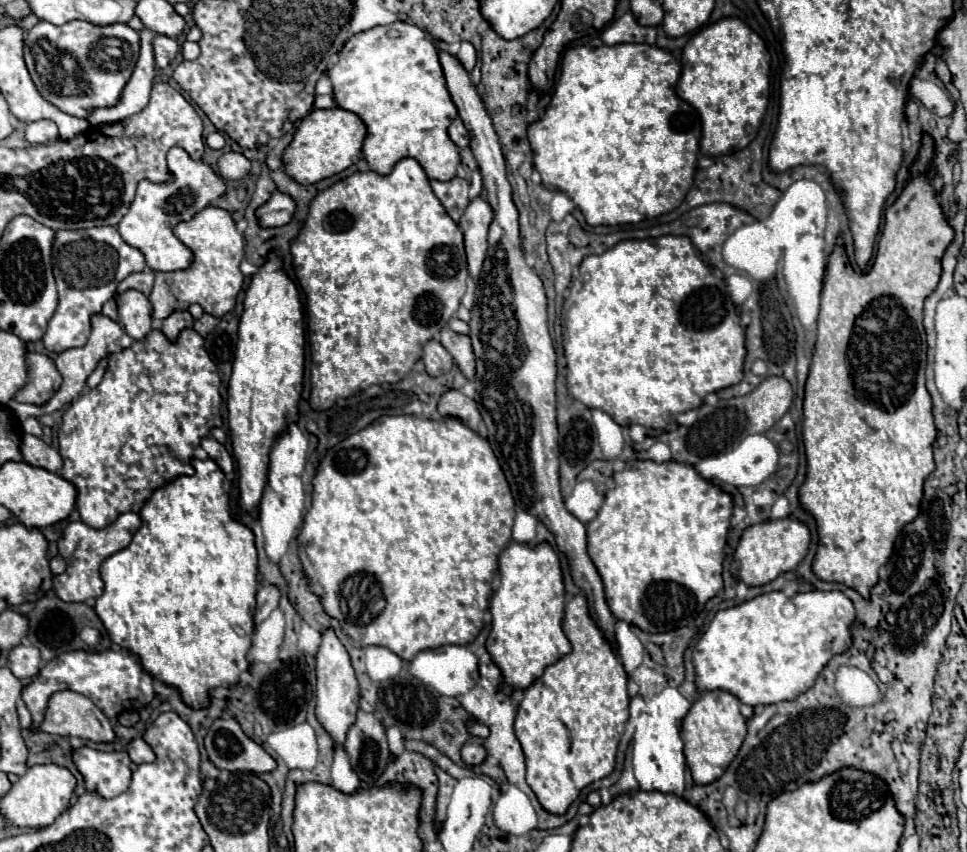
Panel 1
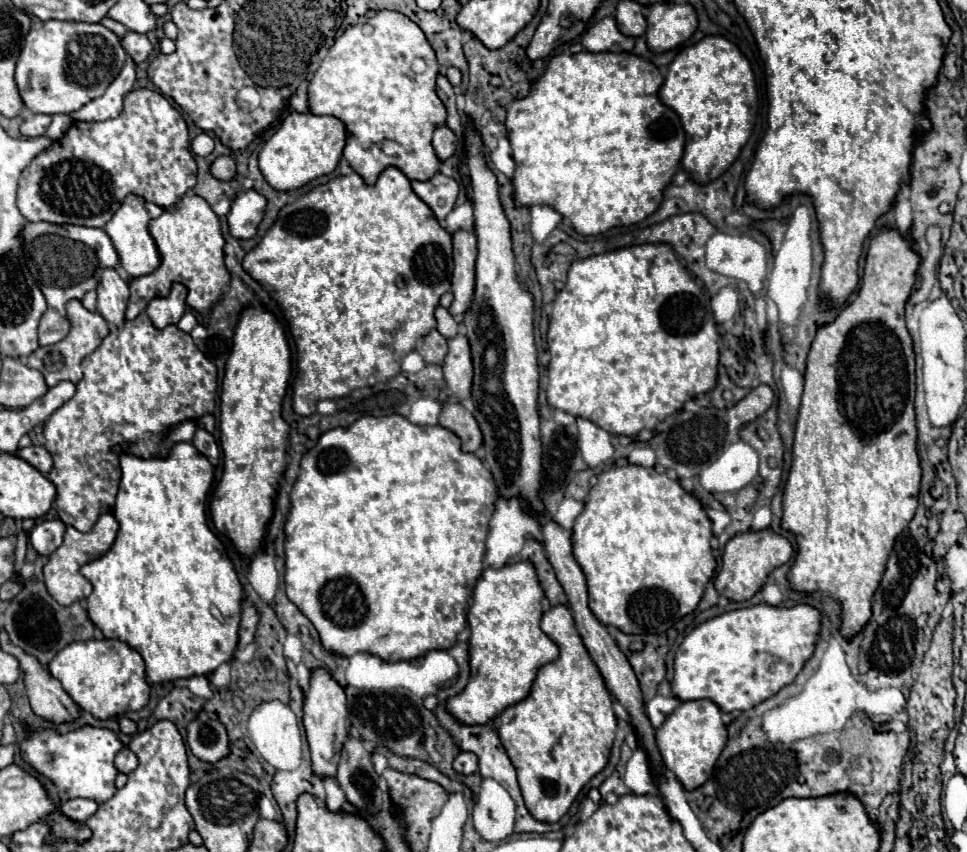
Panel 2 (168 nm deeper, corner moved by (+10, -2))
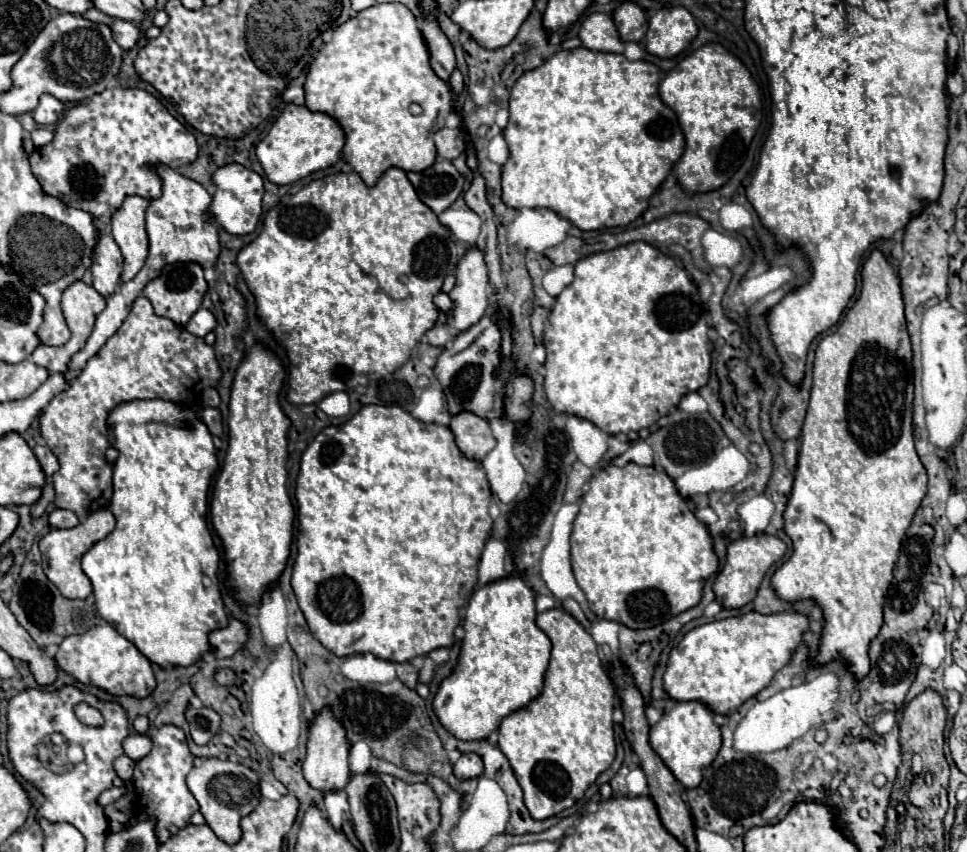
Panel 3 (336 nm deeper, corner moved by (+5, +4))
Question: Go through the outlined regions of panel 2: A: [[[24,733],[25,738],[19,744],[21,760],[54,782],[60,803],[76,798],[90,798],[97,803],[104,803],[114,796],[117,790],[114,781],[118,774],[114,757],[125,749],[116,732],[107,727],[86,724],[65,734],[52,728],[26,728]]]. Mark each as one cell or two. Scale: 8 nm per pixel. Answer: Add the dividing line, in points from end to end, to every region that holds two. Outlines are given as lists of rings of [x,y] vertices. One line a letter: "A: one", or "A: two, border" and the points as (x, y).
A: one

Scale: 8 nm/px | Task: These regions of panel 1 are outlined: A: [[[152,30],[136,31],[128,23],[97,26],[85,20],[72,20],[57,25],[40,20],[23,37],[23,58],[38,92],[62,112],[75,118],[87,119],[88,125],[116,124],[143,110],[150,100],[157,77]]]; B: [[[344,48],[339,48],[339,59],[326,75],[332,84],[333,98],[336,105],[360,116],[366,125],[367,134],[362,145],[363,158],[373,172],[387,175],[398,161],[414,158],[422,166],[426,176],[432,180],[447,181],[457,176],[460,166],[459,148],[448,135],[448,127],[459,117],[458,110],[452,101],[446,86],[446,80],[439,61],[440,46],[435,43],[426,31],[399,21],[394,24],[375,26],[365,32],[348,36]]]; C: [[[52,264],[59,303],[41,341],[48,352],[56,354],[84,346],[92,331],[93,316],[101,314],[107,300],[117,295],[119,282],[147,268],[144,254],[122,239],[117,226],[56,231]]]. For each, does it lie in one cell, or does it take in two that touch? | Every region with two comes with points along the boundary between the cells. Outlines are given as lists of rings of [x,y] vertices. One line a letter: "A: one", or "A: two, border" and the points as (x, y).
A: two, border (139, 31), (137, 62), (120, 100), (116, 105), (97, 108), (87, 119)
B: one
C: one

